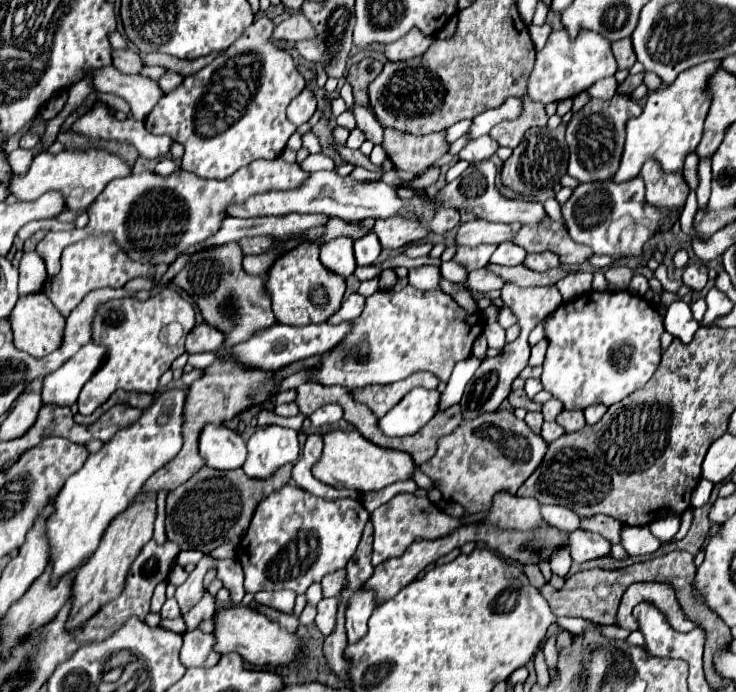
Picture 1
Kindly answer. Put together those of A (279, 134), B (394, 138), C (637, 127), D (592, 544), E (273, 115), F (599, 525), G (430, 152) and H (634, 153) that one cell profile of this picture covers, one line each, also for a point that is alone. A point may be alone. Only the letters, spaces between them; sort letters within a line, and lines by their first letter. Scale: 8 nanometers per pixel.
A E
B G
C H
D
F

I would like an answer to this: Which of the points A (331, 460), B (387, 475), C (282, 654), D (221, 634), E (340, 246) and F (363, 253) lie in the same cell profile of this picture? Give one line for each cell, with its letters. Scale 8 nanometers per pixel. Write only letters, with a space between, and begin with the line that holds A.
A B
C D
E
F

